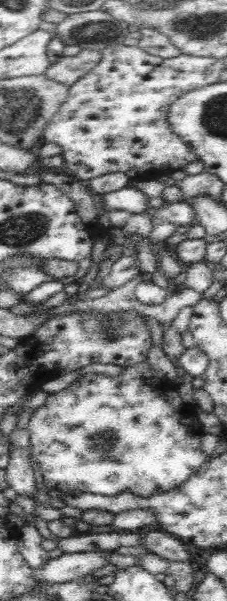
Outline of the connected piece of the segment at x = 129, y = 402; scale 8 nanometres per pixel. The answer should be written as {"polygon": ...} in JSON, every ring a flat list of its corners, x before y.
{"polygon":[[145,361,145,363,137,364,135,367,127,367,125,373,117,375,117,377,109,377,99,373,87,374,71,383,67,389,63,389,59,393,53,393,53,395,49,394,43,407,36,409,31,421,28,423,28,429,31,432,31,452,33,452,32,457,36,459,39,465,45,492,47,492,51,507,56,510,69,508,65,504,67,497,75,497,75,495,81,495,81,493,111,498,127,492,136,497,149,498,157,493,169,492,178,488,181,483,187,481,187,478,193,475,208,460,205,453,201,451,201,439,203,439,204,432,202,424,194,413,194,406,183,403,183,399,180,397,182,391,175,387,173,381,162,379,158,375,159,372,161,371,152,370,148,361]]}

